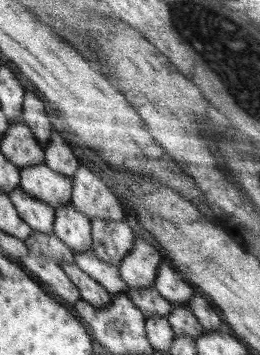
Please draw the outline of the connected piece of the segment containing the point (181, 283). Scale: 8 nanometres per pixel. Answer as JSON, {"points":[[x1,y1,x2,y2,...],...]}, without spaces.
{"points":[[165,258,158,267,153,287,173,307,189,307,188,301,194,295,194,287]]}

